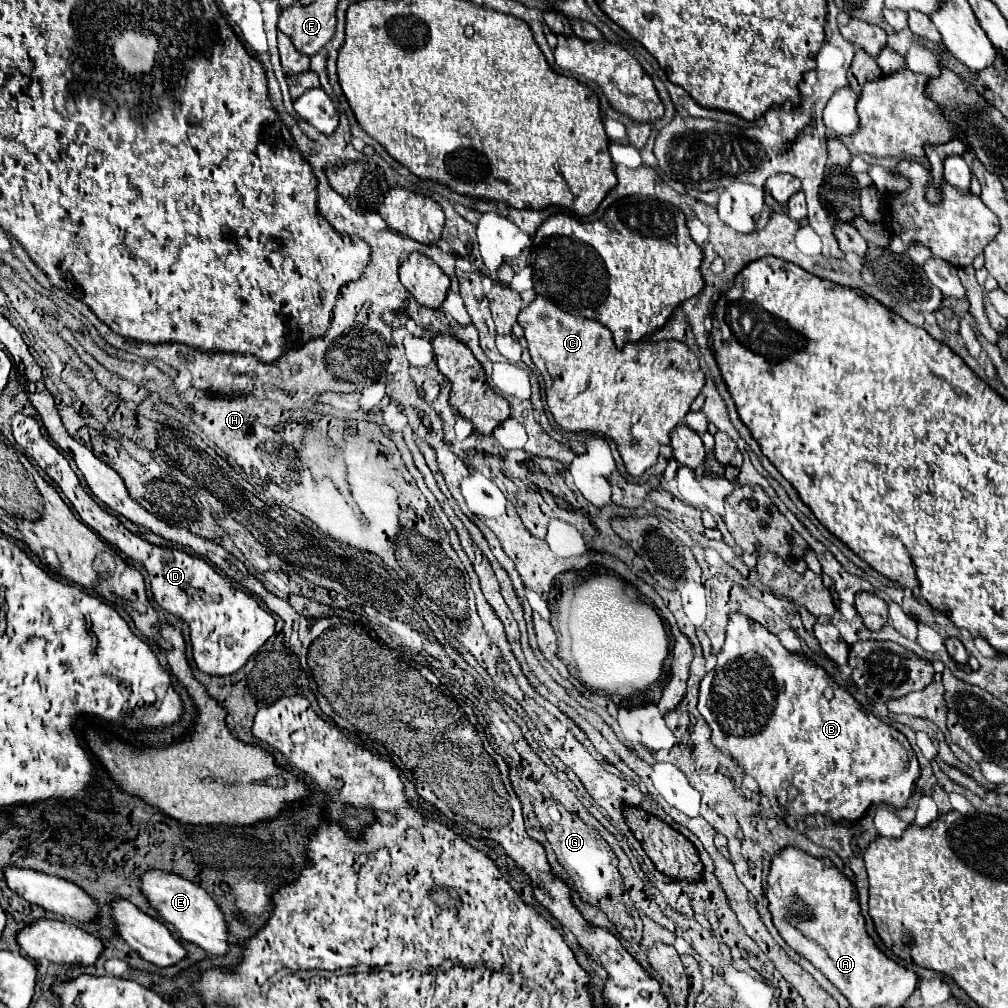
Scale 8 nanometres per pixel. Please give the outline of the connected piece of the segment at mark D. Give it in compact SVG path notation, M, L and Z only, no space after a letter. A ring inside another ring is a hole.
M14 414L12 416L12 434L16 444L34 458L34 462L56 482L56 486L64 492L66 500L76 508L82 522L90 526L94 532L98 532L106 542L116 546L120 552L124 552L128 558L140 562L152 584L152 594L156 604L174 614L176 618L184 620L190 626L190 640L192 640L192 652L194 662L198 670L210 674L210 676L226 676L236 670L240 670L246 660L274 634L274 618L272 614L248 592L232 586L230 578L214 570L212 564L208 564L204 558L192 556L178 548L158 548L142 540L140 536L128 532L112 514L108 514L104 508L100 508L80 486L76 474L72 472L68 460L62 456L62 452L50 444L42 432L40 424L26 416L26 414Z

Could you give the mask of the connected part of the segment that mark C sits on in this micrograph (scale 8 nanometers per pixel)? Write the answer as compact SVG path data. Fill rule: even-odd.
M536 296L536 300L518 314L518 324L524 328L532 362L544 378L546 402L554 422L564 432L590 432L616 442L624 466L632 476L642 476L652 468L658 462L660 448L670 444L670 432L682 424L690 404L704 386L704 374L694 352L676 340L628 344L620 350L614 346L612 332L604 324L562 312L542 296Z

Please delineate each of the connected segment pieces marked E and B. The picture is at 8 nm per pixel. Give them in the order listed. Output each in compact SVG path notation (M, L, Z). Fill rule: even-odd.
M146 870L140 874L138 880L146 902L168 926L174 926L184 940L198 944L208 954L226 954L226 924L222 920L222 912L208 892L166 870Z
M740 612L730 614L726 642L718 654L716 668L700 682L698 710L712 728L712 744L726 750L746 774L756 778L760 792L774 804L776 814L790 828L798 820L816 814L850 826L874 802L898 810L906 808L912 786L920 776L918 760L902 732L880 722L872 712L864 712L854 702L854 696L834 684L822 668L814 666L804 654L786 650L772 632Z

